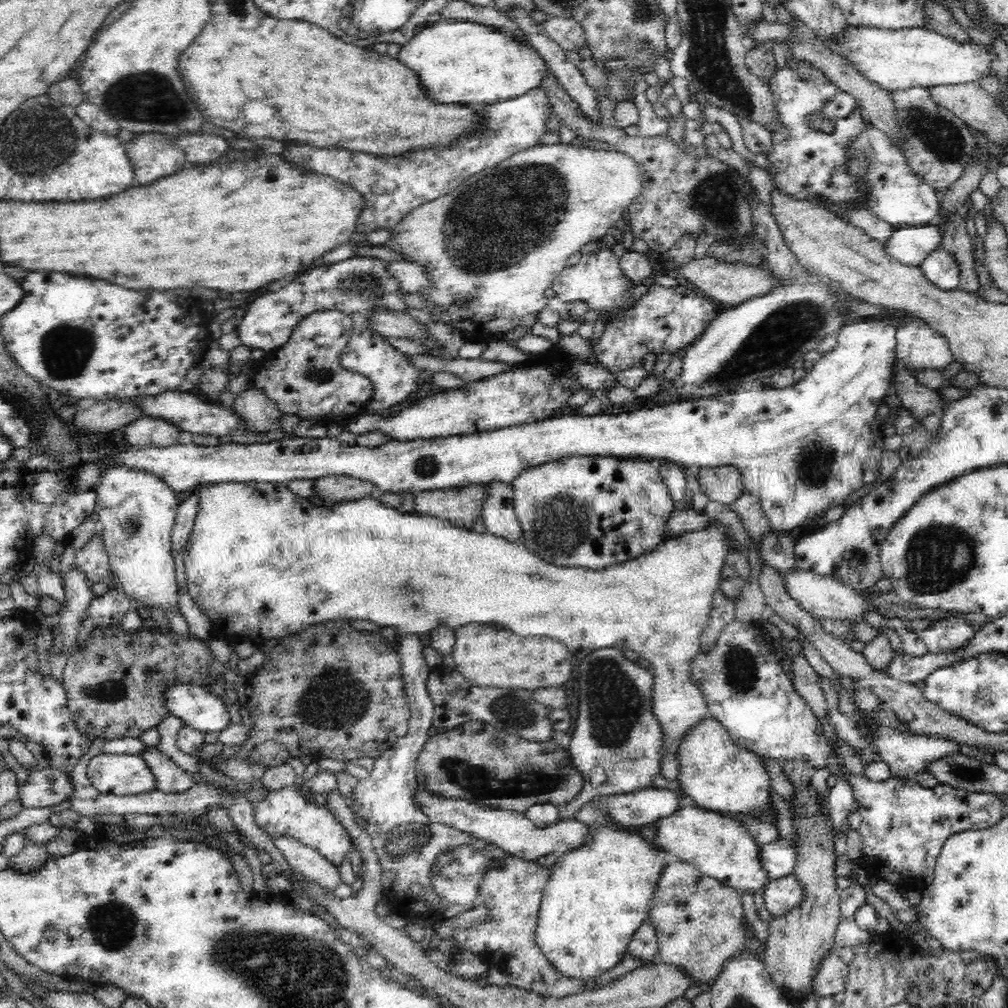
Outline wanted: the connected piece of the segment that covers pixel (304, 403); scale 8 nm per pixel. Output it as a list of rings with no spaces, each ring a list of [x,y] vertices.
[[[338,310],[310,314],[295,326],[286,344],[264,355],[264,360],[256,366],[256,374],[250,377],[251,386],[255,390],[262,391],[268,399],[272,399],[283,414],[295,418],[313,420],[315,423],[323,422],[323,424],[326,420],[330,420],[330,416],[353,418],[357,414],[356,410],[362,410],[371,401],[373,385],[366,376],[341,366],[342,347],[349,341],[352,332],[354,324],[350,317]]]

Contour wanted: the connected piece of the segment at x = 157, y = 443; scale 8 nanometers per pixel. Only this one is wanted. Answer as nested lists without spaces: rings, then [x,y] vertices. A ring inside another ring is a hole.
[[[142,416],[123,427],[124,439],[137,448],[165,448],[177,445],[180,432],[174,424],[150,416]]]

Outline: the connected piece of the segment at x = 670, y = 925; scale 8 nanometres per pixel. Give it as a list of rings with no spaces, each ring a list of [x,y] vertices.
[[[681,861],[663,869],[655,885],[655,893],[650,902],[648,921],[654,928],[659,950],[656,959],[660,963],[679,967],[691,979],[691,985],[717,982],[725,970],[725,964],[740,954],[752,954],[756,960],[763,960],[765,951],[762,936],[746,924],[746,908],[742,907],[741,892],[715,878],[704,876],[695,866]]]

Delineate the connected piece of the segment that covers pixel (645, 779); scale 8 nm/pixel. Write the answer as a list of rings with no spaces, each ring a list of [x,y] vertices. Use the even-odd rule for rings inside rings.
[[[599,648],[577,661],[575,676],[580,676],[580,710],[572,732],[570,748],[573,765],[584,777],[581,795],[566,806],[559,807],[560,819],[574,819],[583,804],[600,796],[628,794],[644,786],[654,786],[654,776],[660,773],[660,764],[665,758],[665,740],[662,739],[660,721],[652,711],[654,674],[624,657],[620,648]]]

